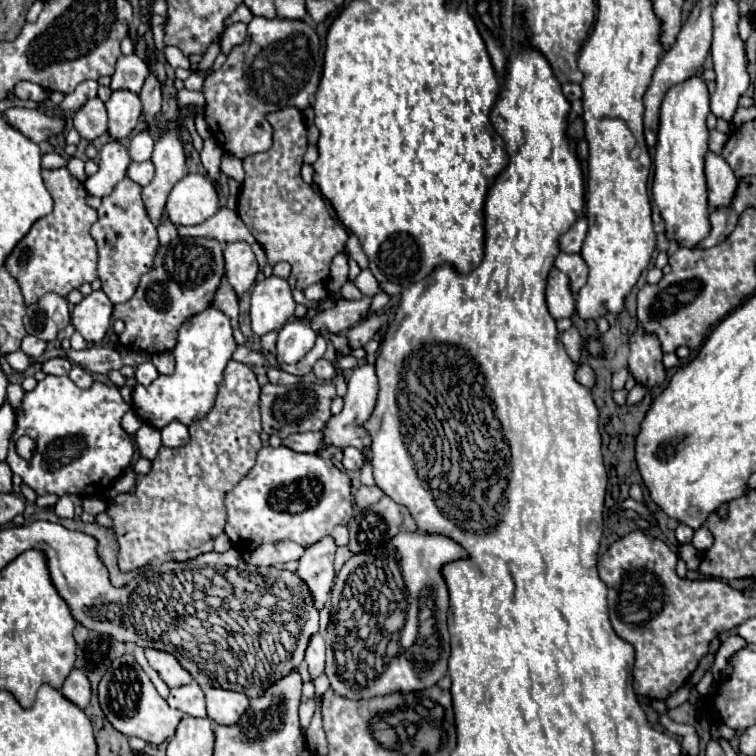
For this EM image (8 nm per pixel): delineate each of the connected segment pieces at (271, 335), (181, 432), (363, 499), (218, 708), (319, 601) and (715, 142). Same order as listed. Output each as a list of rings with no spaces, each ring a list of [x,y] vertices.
[[[272,330],[264,336],[260,336],[260,344],[262,344],[262,352],[268,354],[268,352],[274,352],[276,348],[276,336],[278,336],[278,330]]]
[[[172,422],[164,426],[160,432],[162,432],[162,446],[166,448],[180,448],[190,440],[188,428],[182,422]]]
[[[362,486],[362,488],[354,494],[354,502],[356,502],[356,506],[358,506],[360,510],[364,510],[364,508],[376,504],[376,502],[382,498],[382,494],[384,494],[384,492],[382,492],[378,486]]]
[[[206,686],[204,694],[206,694],[208,716],[218,724],[238,722],[240,714],[244,714],[244,710],[248,708],[248,698],[234,690]]]
[[[326,536],[320,542],[316,542],[316,546],[310,546],[298,560],[296,576],[308,586],[316,610],[322,610],[324,600],[328,598],[328,590],[332,586],[334,552],[336,544],[330,536]]]
[[[710,130],[710,150],[712,152],[720,152],[722,150],[722,146],[724,146],[724,142],[728,140],[728,136],[726,134],[722,134],[722,132],[718,132],[718,130]]]

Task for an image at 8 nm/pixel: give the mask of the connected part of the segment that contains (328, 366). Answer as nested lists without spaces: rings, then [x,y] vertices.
[[[320,358],[316,364],[314,364],[314,370],[312,370],[320,380],[330,380],[336,372],[334,372],[334,364],[328,362],[326,358]]]

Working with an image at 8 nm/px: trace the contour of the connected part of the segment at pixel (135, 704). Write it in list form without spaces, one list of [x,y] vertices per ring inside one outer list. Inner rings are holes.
[[[124,654],[112,662],[112,666],[100,680],[98,698],[106,718],[118,732],[122,732],[124,736],[138,736],[150,744],[166,742],[174,734],[180,718],[184,716],[180,710],[168,706],[168,702],[158,694],[156,686],[132,654]]]

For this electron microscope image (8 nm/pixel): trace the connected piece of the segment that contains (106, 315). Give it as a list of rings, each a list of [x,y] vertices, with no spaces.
[[[102,290],[84,296],[84,300],[76,304],[70,314],[76,332],[80,332],[86,342],[100,342],[110,328],[112,308],[114,304]]]

